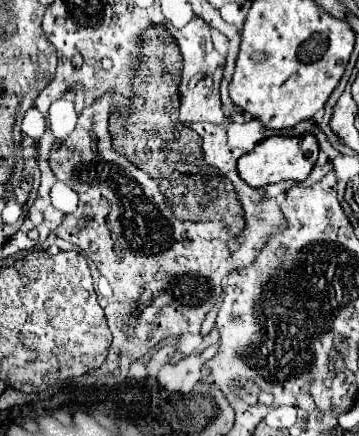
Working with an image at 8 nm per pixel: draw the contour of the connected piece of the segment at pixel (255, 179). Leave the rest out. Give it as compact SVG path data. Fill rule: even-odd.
M303 134L295 138L287 136L271 136L261 140L251 152L243 154L237 160L237 172L243 182L247 182L251 188L261 188L267 184L275 184L281 180L295 180L301 182L309 176L315 160L319 154L319 146L313 134Z

